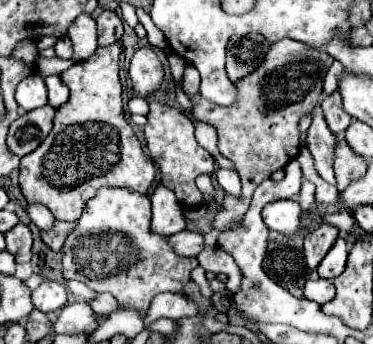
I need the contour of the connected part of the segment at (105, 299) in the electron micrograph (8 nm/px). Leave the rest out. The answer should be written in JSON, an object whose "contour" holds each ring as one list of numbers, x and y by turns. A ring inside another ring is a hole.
{"contour":[[99,293,95,299,87,301,95,313,111,313,117,309,117,301,109,293]]}

